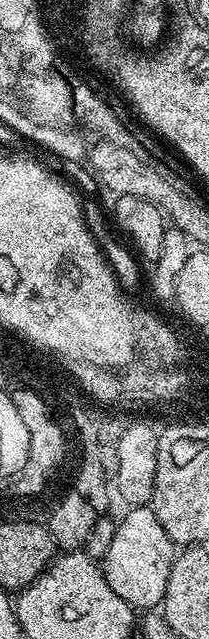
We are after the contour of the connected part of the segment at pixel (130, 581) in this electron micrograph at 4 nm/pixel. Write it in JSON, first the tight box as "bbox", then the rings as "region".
{"bbox":[100,506,176,610],"region":[[[134,506],[127,512],[130,513],[123,520],[117,521],[118,529],[116,534],[112,534],[112,546],[108,546],[108,554],[100,561],[100,567],[108,586],[112,586],[112,590],[116,590],[116,594],[120,594],[120,598],[124,598],[124,602],[128,602],[131,608],[154,610],[161,605],[164,598],[168,574],[172,570],[172,562],[176,555],[176,545],[168,538],[168,534],[164,534],[164,526],[160,526],[153,507]]]}

